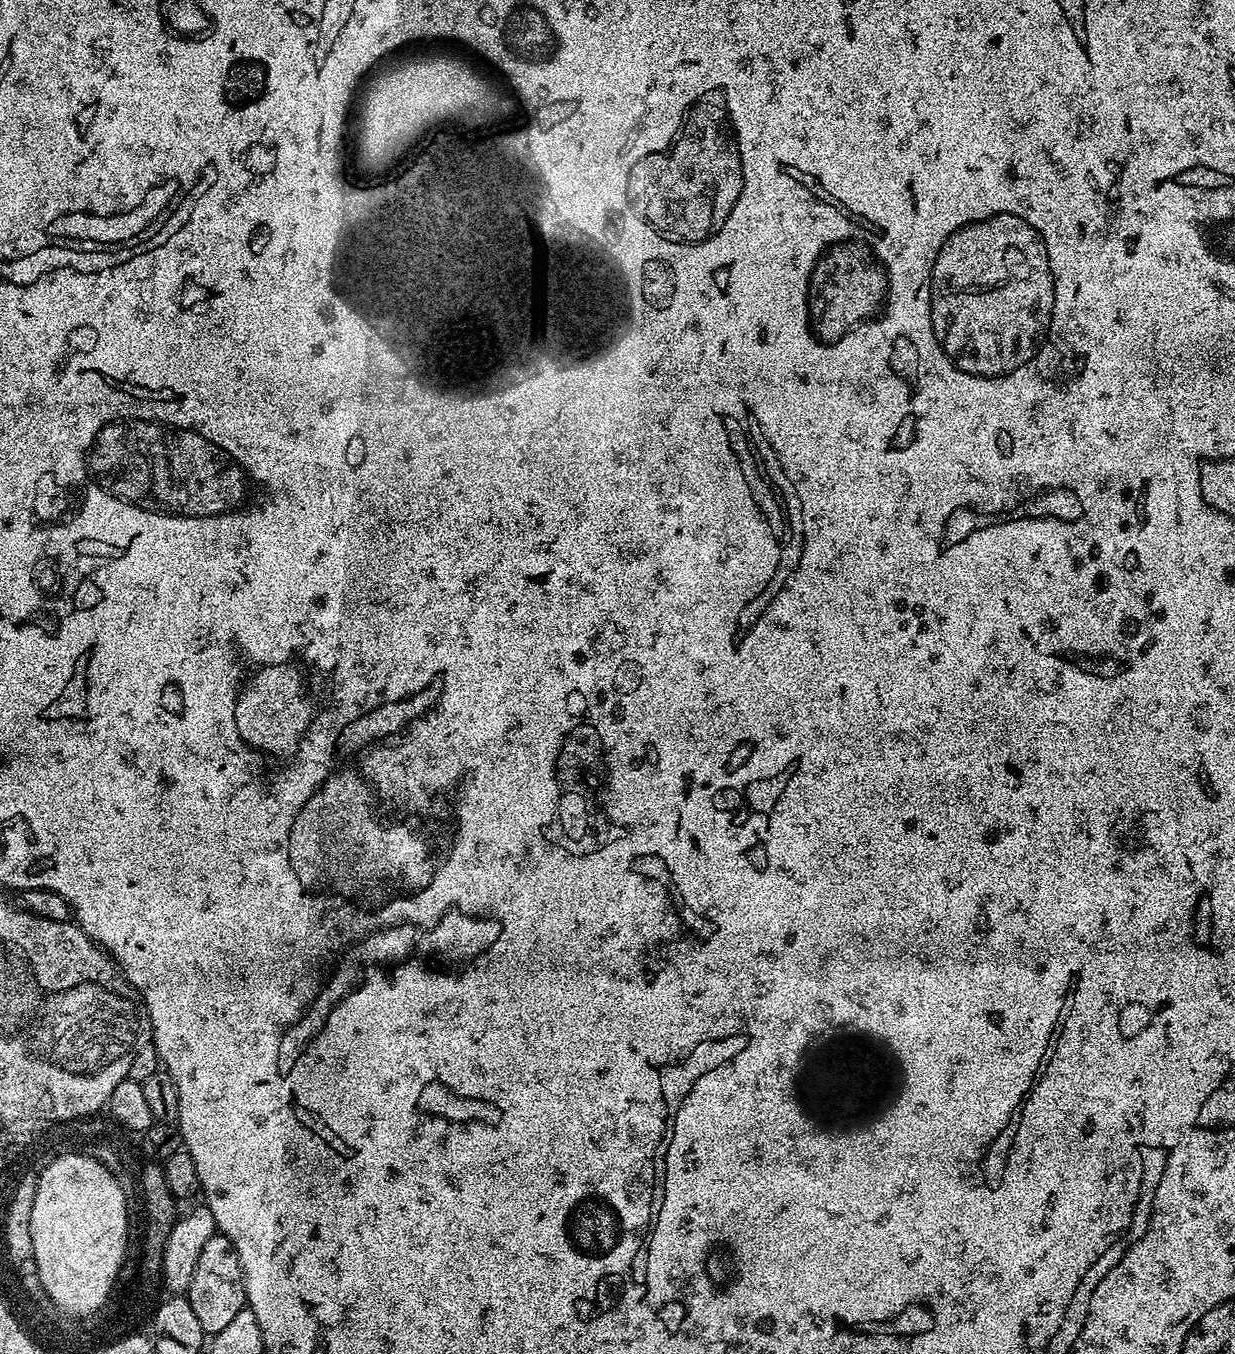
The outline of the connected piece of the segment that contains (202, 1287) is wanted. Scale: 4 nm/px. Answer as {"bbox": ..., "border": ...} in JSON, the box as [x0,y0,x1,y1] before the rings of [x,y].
{"bbox":[186,1234,246,1337],"border":[[[217,1234],[210,1238],[210,1242],[206,1242],[198,1258],[198,1266],[194,1266],[194,1278],[190,1278],[186,1295],[202,1330],[209,1337],[218,1334],[218,1330],[224,1329],[238,1315],[238,1310],[246,1307],[242,1262],[230,1238]]]}

